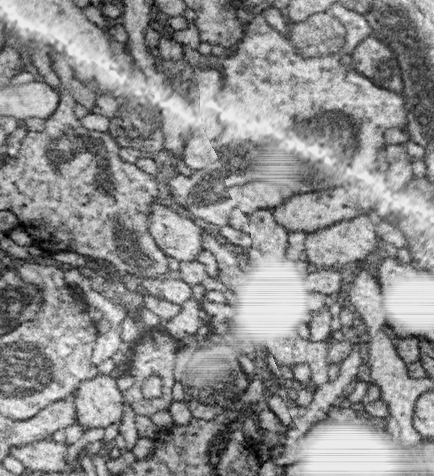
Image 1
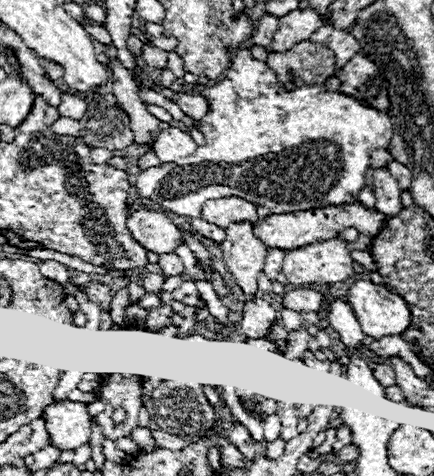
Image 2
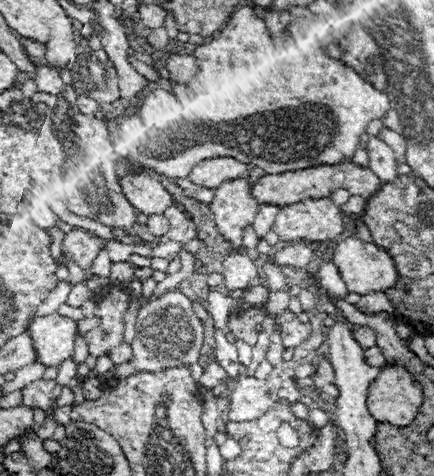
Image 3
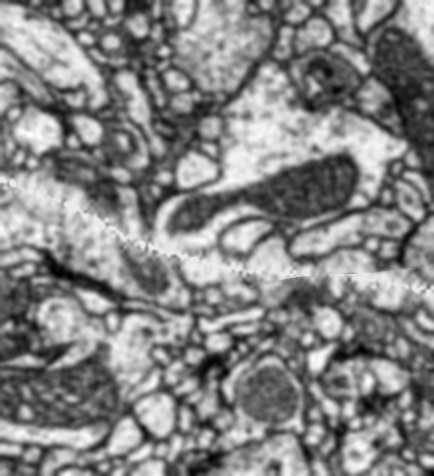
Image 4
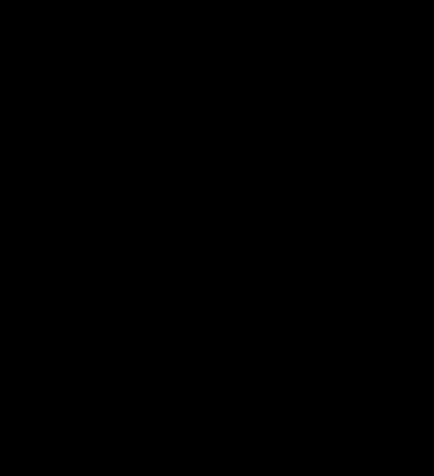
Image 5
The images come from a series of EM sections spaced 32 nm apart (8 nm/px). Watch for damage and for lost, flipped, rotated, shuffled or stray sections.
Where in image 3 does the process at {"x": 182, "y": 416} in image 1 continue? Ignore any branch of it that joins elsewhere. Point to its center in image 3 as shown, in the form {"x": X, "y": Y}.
{"x": 121, "y": 353}

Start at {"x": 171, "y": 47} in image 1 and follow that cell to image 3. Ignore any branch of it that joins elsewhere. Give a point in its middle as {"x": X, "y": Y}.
{"x": 151, "y": 17}

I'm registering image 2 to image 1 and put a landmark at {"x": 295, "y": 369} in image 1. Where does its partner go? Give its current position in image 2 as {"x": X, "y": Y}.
{"x": 264, "y": 425}

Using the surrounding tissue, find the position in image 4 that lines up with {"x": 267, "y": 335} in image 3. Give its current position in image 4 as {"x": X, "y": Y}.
{"x": 368, "y": 386}

